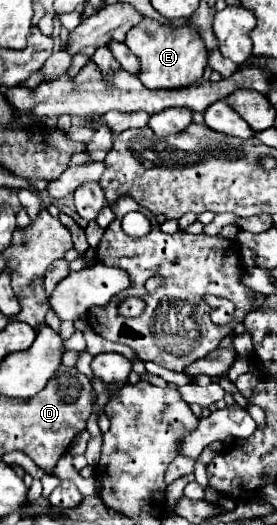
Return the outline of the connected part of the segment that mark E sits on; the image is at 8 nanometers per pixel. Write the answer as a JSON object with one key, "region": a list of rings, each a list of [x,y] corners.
{"region":[[[144,19],[128,31],[124,43],[138,57],[140,69],[136,75],[148,89],[182,89],[202,79],[208,53],[204,41],[198,37],[192,25],[170,27],[152,19]]]}

